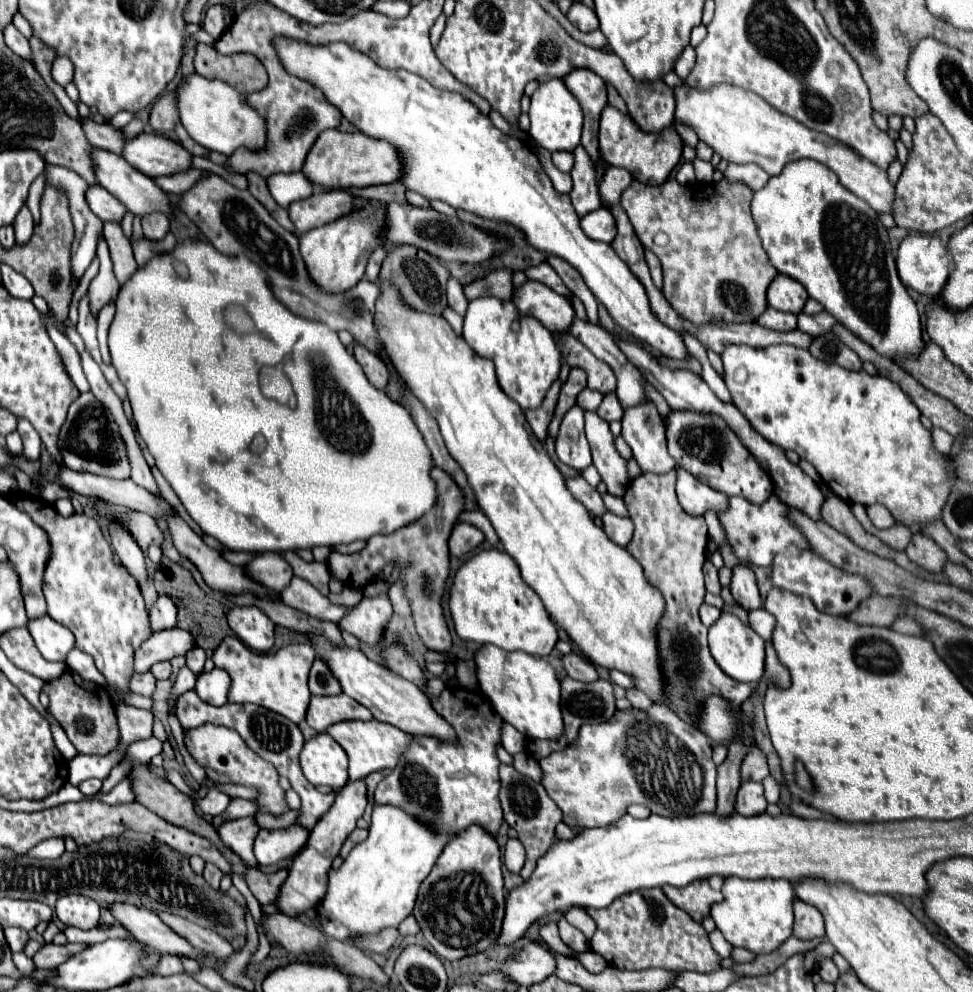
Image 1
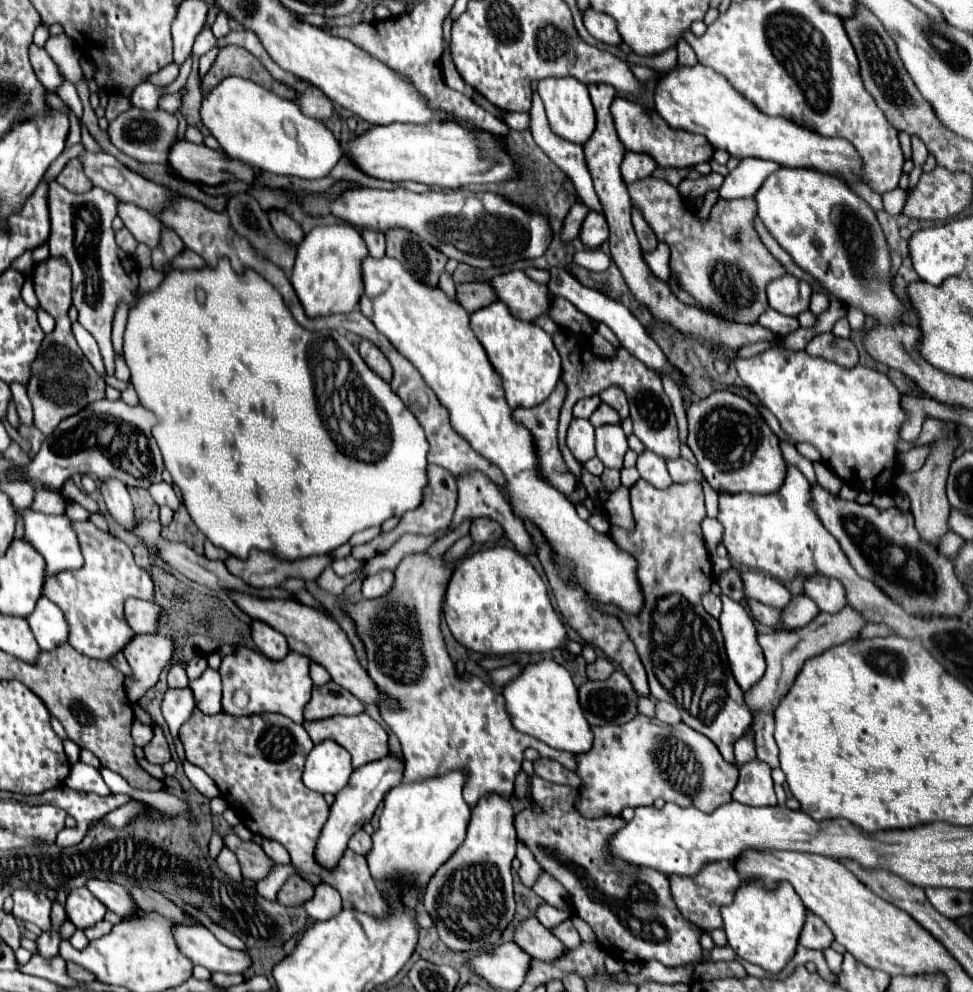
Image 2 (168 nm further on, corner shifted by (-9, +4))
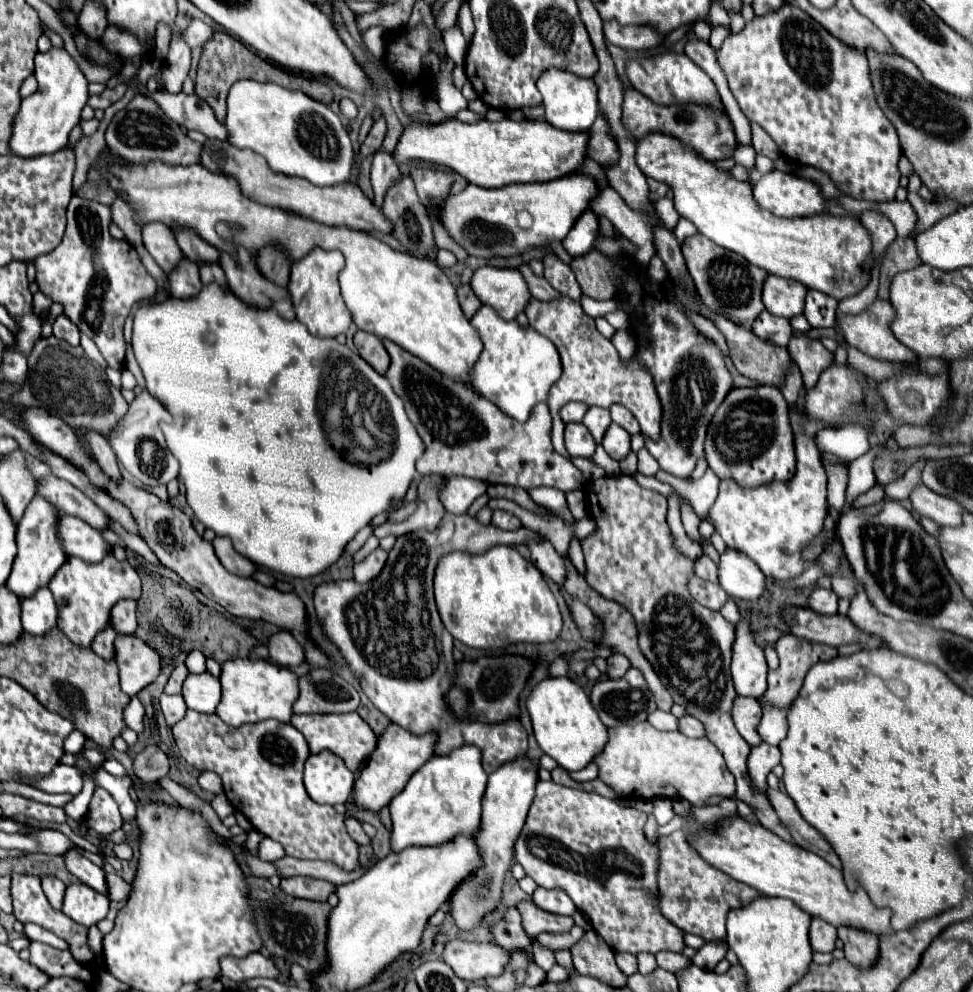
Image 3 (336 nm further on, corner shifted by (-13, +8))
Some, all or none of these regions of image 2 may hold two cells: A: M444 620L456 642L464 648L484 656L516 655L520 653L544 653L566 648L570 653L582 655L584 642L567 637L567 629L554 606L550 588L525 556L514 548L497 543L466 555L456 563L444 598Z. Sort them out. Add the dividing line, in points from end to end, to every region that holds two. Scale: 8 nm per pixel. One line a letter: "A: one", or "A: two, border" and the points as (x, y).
A: one

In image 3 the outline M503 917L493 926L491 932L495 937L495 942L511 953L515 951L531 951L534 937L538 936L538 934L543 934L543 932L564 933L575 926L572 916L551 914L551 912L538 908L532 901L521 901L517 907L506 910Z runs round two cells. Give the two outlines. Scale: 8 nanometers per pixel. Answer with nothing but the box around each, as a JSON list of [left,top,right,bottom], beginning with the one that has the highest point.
[[517,901,575,937],[491,907,534,953]]

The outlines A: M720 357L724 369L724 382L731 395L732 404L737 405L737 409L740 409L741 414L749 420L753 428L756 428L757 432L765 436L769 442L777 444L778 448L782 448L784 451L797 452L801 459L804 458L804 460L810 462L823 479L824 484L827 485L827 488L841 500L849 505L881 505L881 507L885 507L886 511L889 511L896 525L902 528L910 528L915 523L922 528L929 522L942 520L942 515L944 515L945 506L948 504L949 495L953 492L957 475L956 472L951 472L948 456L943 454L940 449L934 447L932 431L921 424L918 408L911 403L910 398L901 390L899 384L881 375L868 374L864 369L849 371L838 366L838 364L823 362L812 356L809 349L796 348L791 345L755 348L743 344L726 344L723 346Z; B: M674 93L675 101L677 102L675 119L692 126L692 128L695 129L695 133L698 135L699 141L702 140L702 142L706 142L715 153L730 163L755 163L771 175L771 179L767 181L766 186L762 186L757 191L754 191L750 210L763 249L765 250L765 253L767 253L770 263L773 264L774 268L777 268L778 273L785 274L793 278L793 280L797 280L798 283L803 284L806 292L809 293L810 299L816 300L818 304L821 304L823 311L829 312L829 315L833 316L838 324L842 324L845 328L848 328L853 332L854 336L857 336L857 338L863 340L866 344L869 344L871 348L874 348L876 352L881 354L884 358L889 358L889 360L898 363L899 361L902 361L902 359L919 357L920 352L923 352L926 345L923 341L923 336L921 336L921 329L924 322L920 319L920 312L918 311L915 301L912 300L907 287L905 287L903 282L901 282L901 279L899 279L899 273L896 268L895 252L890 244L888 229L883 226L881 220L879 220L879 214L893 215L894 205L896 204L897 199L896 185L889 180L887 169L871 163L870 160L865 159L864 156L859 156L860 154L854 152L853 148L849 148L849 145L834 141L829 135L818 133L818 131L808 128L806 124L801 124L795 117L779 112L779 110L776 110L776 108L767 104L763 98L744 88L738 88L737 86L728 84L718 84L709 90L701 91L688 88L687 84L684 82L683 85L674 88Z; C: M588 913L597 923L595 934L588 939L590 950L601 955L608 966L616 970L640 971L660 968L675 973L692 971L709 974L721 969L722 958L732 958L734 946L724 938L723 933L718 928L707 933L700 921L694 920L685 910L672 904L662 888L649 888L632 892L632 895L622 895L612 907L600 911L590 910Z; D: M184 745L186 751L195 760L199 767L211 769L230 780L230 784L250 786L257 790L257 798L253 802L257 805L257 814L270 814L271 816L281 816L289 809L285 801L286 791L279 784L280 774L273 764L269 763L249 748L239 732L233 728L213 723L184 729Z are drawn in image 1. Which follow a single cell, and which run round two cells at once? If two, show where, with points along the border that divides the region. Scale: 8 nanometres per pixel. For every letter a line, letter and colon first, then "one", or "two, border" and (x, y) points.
A: one
B: two, border (771, 176), (796, 159), (815, 159), (828, 167), (843, 186), (879, 213)
C: two, border (708, 933), (710, 945), (721, 959)
D: one

